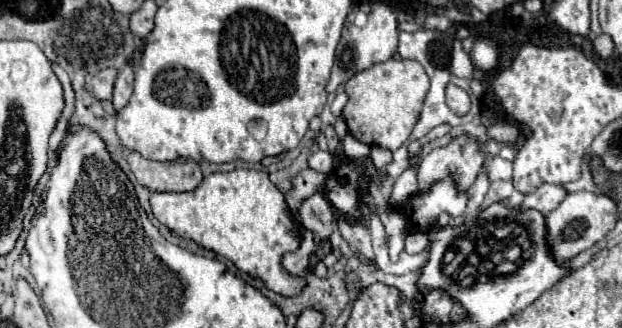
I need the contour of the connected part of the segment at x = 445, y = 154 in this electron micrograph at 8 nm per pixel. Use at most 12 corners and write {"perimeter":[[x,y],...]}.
{"perimeter":[[467,135],[433,149],[417,169],[419,191],[453,177],[467,191],[483,167]]}

